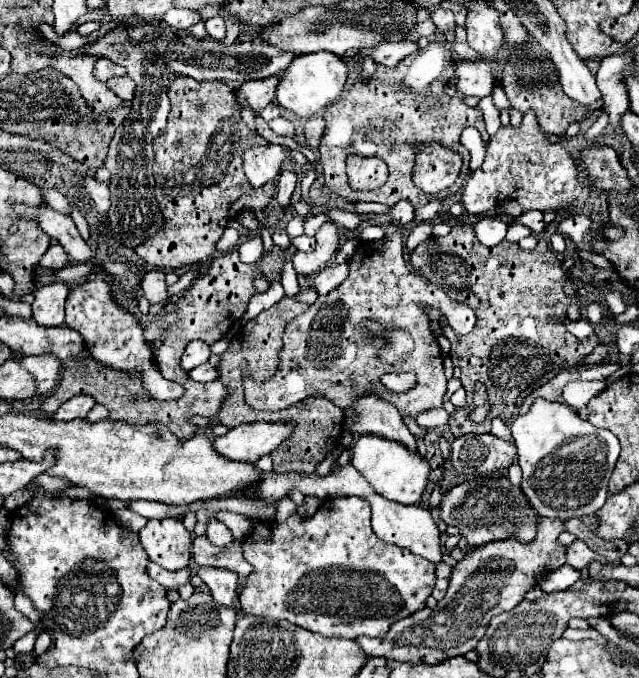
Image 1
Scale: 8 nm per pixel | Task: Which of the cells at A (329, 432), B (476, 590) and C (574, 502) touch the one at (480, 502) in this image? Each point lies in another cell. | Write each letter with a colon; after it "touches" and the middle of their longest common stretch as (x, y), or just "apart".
A: apart
B: touches (511, 537)
C: touches (529, 501)

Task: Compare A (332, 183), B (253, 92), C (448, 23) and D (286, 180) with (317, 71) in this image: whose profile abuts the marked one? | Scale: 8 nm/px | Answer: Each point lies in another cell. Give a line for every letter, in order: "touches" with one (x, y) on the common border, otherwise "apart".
A: touches (333, 101)
B: touches (276, 88)
C: apart
D: apart

